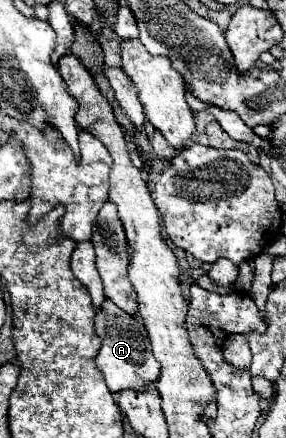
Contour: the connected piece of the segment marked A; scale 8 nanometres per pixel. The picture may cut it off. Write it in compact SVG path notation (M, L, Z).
M105 298L95 314L95 334L101 338L101 350L95 358L95 364L101 370L111 392L119 392L125 388L143 390L145 384L157 380L159 364L153 358L151 344L141 320L133 318L117 304L113 304L109 298Z

